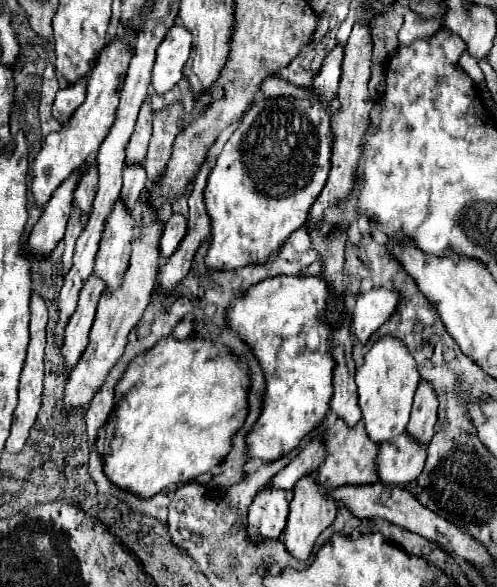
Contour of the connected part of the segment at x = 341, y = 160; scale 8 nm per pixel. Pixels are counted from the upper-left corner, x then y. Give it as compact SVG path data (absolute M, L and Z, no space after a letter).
M360 18L354 24L354 30L348 38L348 44L344 46L344 62L342 62L342 78L340 78L340 88L338 88L338 100L340 100L340 108L332 114L332 132L334 132L334 140L332 140L332 168L328 174L328 182L324 186L324 190L320 192L318 200L312 204L310 208L310 224L312 222L320 222L320 214L324 214L324 210L336 206L336 202L340 202L340 198L344 198L344 194L348 194L348 188L354 186L354 178L356 178L356 162L360 160L360 140L364 138L368 124L370 124L370 110L374 106L374 100L370 98L368 92L368 80L370 80L370 64L372 64L372 32L370 32L370 24Z

